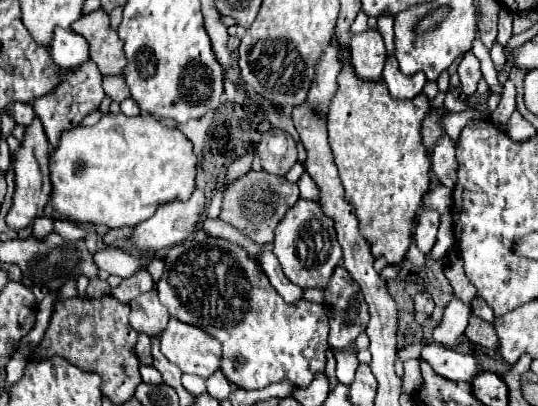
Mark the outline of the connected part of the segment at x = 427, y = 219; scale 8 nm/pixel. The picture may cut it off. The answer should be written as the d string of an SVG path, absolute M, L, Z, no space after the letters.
M421 211L417 217L417 229L415 229L415 245L421 253L429 255L431 247L435 245L439 229L439 213L435 211Z

